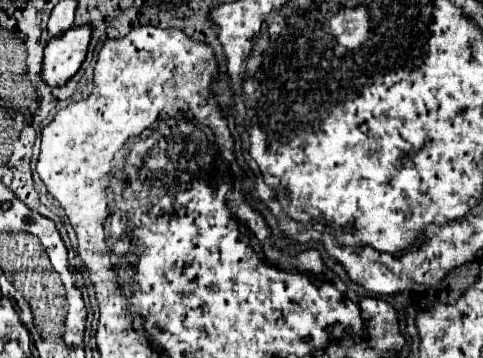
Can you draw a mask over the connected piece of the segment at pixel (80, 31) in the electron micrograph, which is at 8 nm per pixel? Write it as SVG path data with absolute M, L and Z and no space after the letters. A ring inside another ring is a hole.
M72 26L66 34L52 38L44 48L40 78L50 88L66 86L84 62L90 42L90 26Z

